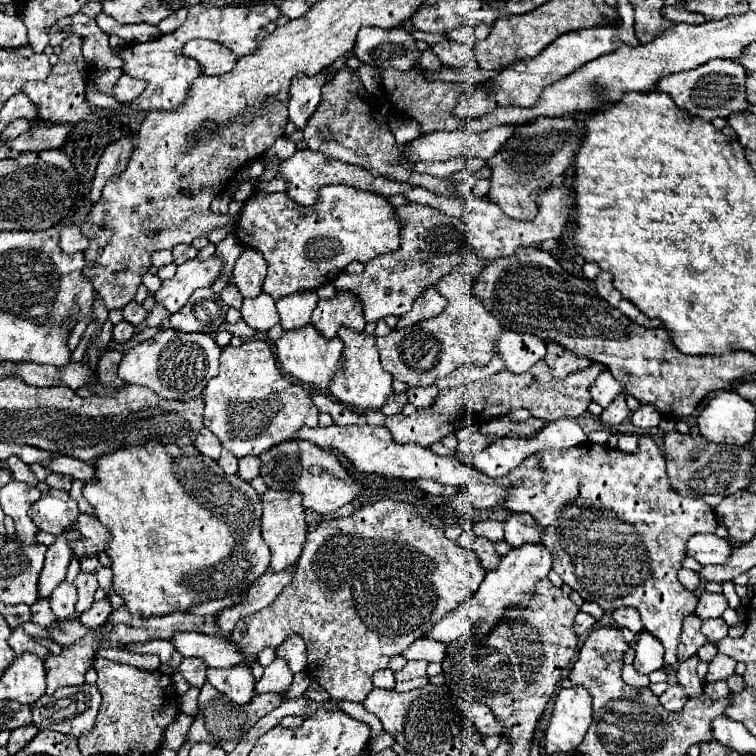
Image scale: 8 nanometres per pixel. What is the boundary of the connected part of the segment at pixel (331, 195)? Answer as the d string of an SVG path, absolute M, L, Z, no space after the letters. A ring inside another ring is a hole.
M328 185L320 189L320 199L314 207L302 207L296 201L292 201L286 193L258 193L258 195L254 193L242 207L242 215L238 223L238 239L244 243L244 247L256 249L264 255L268 263L268 275L264 279L262 289L272 299L278 301L298 291L318 289L326 283L334 283L334 279L352 261L368 263L378 255L396 251L400 247L400 229L402 225L398 223L396 207L388 199L380 195L372 195L368 191L356 191L344 185Z

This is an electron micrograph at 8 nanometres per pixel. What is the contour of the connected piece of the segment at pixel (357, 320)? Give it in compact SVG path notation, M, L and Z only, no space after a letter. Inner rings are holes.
M338 291L330 299L320 299L312 311L312 325L322 331L324 337L336 337L336 331L346 325L354 331L364 331L364 309L354 293Z

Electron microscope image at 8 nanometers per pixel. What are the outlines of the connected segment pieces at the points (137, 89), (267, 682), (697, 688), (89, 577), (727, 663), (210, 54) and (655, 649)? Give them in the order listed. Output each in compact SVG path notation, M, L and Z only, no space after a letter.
M122 75L120 81L114 87L114 99L122 101L122 103L130 103L132 99L138 99L146 89L146 81L144 79L134 79L128 75Z
M276 657L266 669L262 679L256 683L256 687L260 687L260 691L274 691L274 693L284 693L290 683L292 683L292 671L288 667L288 661L282 657Z
M694 655L692 659L686 659L684 663L680 663L678 671L676 671L678 685L682 685L688 699L694 699L694 697L702 695L702 681L696 675L696 663L698 663L698 657Z
M80 573L76 577L76 587L78 587L78 601L76 601L76 611L78 613L84 613L92 601L94 601L94 591L98 589L98 581L96 581L96 575L94 573Z
M718 653L710 665L708 665L708 673L706 673L706 683L714 683L714 681L726 681L730 675L734 675L734 667L736 661L728 655Z
M192 39L192 41L188 41L182 47L182 55L196 59L200 69L202 69L202 75L222 75L222 73L228 73L234 67L236 59L238 59L224 45L214 43L214 41L206 41L206 39Z
M640 631L638 633L638 641L634 645L634 651L636 651L636 657L634 657L634 667L638 673L652 673L652 671L658 671L664 667L664 647L660 645L660 641L650 635L648 631Z

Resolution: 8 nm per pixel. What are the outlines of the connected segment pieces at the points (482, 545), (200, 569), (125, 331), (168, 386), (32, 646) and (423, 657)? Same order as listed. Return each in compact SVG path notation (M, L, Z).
M478 537L478 539L474 541L472 553L478 557L478 561L480 561L480 565L482 565L482 569L484 569L486 573L492 571L492 569L496 569L498 563L500 563L500 557L496 555L494 545L488 543L488 539L480 539L480 537Z
M146 441L146 443L136 443L136 445L122 445L116 451L104 453L100 457L96 457L96 461L92 463L94 467L94 479L88 481L84 485L84 497L86 501L94 507L96 517L110 529L110 541L106 543L106 553L112 559L112 571L114 571L114 591L126 601L128 611L132 613L142 613L144 617L152 617L152 615L168 615L174 611L184 611L192 605L200 605L204 601L211 599L223 599L226 595L234 593L246 593L252 583L264 575L264 571L270 565L270 549L268 545L262 541L260 535L260 515L262 515L262 501L258 497L258 493L250 487L248 481L240 479L238 475L226 475L222 471L222 467L202 455L194 445L162 445L156 441Z
M120 321L120 323L112 329L112 337L114 337L116 341L120 341L120 343L132 339L134 333L136 333L136 331L134 331L134 327L132 327L128 321Z
M160 329L152 339L124 353L118 375L128 385L144 385L162 399L194 399L200 397L212 377L218 375L220 347L206 333L182 333Z
M16 627L16 629L10 633L8 643L10 643L12 649L16 651L16 655L22 655L22 653L36 653L40 659L46 659L46 657L50 655L50 651L48 651L42 643L38 643L34 637L26 635L26 633L22 631L22 627Z
M416 639L416 643L412 643L410 647L406 647L402 651L402 657L408 661L428 661L428 663L440 663L446 655L446 645L444 643L436 643L432 639Z

